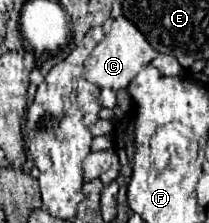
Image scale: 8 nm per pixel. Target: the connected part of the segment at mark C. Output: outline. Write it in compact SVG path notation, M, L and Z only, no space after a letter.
M120 16L120 18L112 20L110 30L106 32L102 42L98 42L98 46L90 52L88 60L84 62L84 78L98 88L112 88L112 90L128 88L132 78L138 74L138 70L142 66L150 64L156 56L158 56L158 52L150 46L150 42L136 28L136 24L130 22L128 18Z

